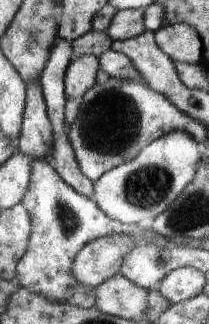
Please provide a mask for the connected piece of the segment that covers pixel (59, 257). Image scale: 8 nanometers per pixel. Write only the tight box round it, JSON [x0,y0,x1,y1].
[16,158,157,308]

